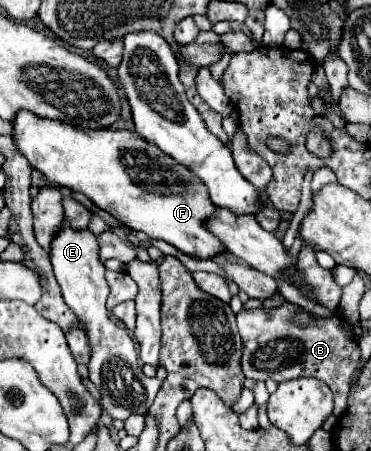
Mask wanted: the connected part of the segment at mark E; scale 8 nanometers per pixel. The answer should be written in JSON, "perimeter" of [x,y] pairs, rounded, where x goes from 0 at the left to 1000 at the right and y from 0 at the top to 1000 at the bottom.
{"perimeter":[[[167,492],[162,514],[151,514],[151,528],[135,541],[135,581],[146,594],[146,612],[167,639],[173,670],[210,696],[216,714],[232,723],[232,741],[248,772],[237,825],[243,843],[264,856],[275,874],[275,905],[302,927],[340,931],[356,914],[399,914],[437,856],[437,838],[394,838],[383,829],[361,754],[334,727],[296,710],[286,687],[286,661],[296,639],[280,616],[280,585],[270,581],[264,554],[264,532],[243,510],[199,510],[183,492]]]}

